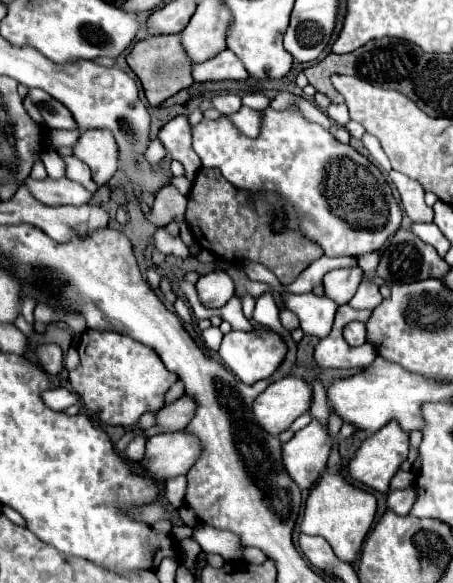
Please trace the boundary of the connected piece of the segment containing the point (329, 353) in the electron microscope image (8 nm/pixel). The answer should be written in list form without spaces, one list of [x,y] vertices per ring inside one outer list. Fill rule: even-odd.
[[[343,304],[337,308],[333,328],[329,336],[325,336],[315,346],[315,360],[319,368],[363,368],[375,360],[374,348],[369,343],[360,347],[349,346],[343,339],[345,324],[359,320],[367,322],[371,316],[369,310],[353,310],[349,304]]]

